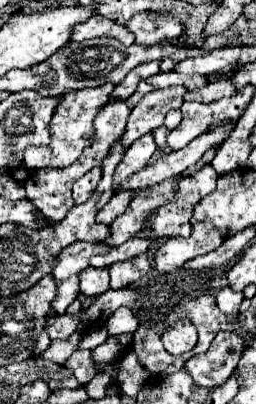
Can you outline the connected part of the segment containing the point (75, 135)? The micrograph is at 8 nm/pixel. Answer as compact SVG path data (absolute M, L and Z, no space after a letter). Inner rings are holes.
M105 83L101 87L67 91L65 95L61 95L61 101L55 107L51 127L49 127L51 143L47 147L27 147L23 163L29 169L41 169L41 167L69 167L73 161L77 161L83 149L93 141L93 119L99 113L99 109L107 103L111 91L113 85Z

